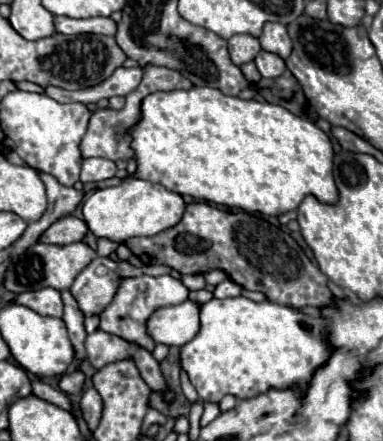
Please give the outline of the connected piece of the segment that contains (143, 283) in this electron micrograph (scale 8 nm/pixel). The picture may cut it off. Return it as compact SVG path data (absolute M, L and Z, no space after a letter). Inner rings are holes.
M140 275L140 277L132 277L132 279L122 279L120 289L114 295L112 303L100 313L100 329L106 333L124 337L124 341L128 341L136 347L152 351L156 343L152 341L152 337L148 337L148 317L156 309L184 303L188 299L188 293L190 291L186 289L186 285L172 275L160 275L160 277Z

